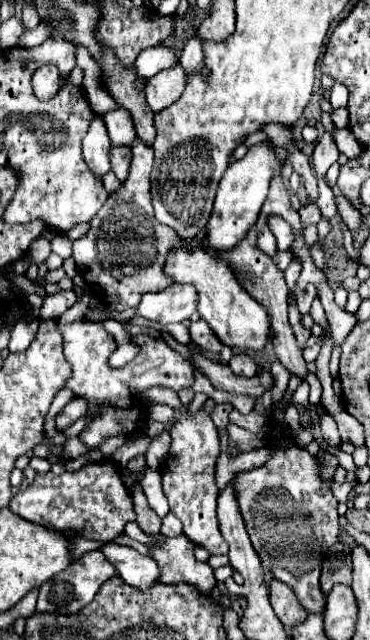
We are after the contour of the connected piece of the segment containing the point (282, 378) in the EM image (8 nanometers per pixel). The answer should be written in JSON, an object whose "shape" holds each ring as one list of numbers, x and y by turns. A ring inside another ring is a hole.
{"shape":[[274,362,274,364,272,364,272,372,274,372,274,378,276,378,276,388,274,388,274,392,272,392,272,402,278,404,280,398,282,398,282,394,284,394,284,390,286,390,286,386,288,386,290,376,288,376,286,368,284,368,280,362]]}

